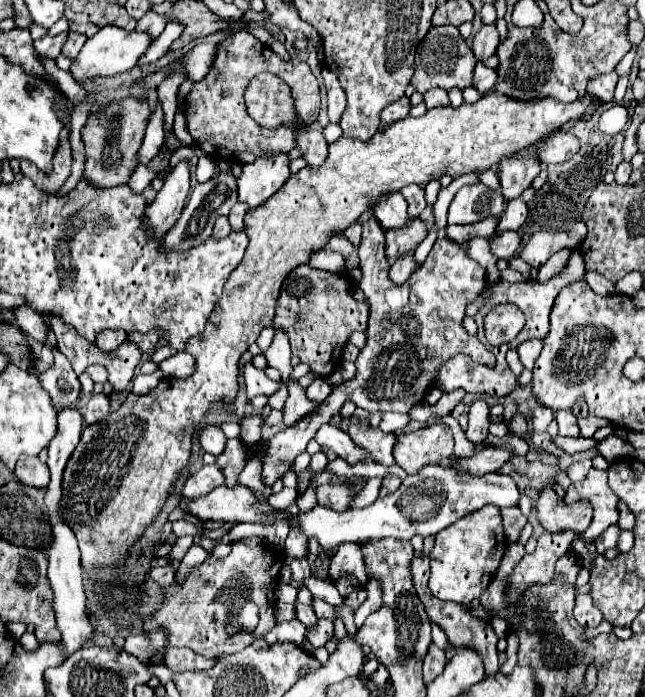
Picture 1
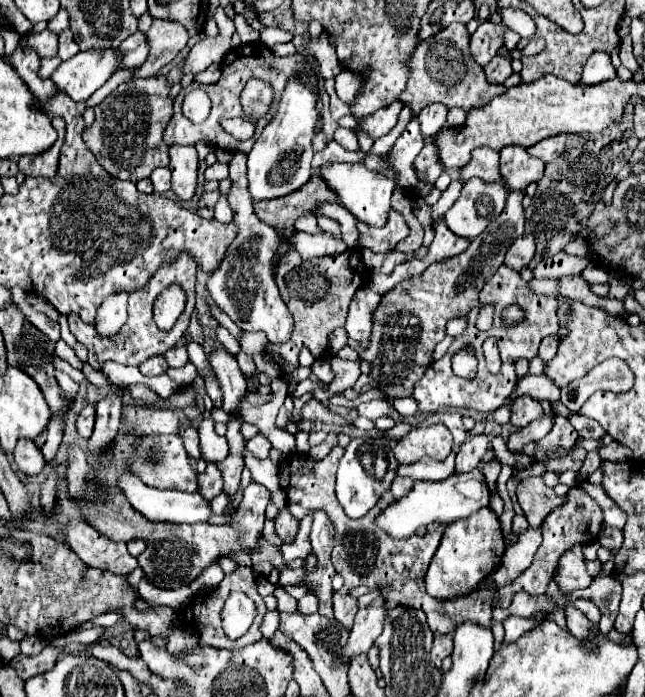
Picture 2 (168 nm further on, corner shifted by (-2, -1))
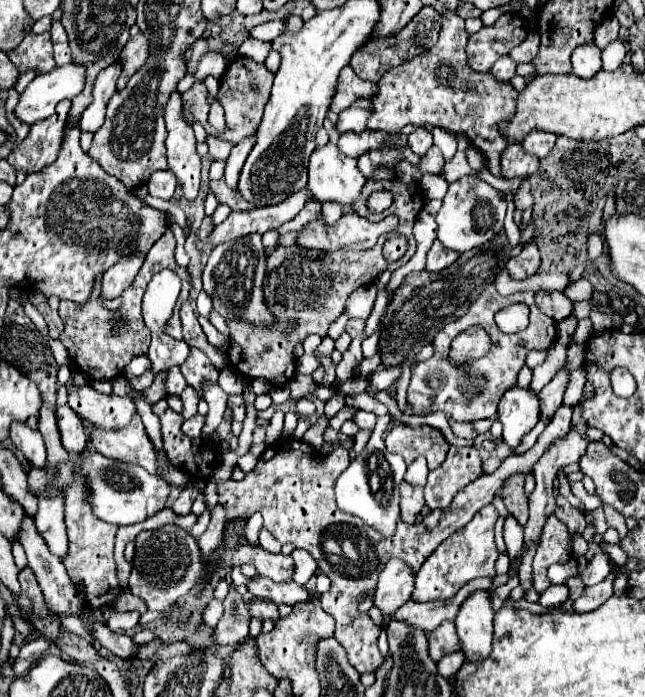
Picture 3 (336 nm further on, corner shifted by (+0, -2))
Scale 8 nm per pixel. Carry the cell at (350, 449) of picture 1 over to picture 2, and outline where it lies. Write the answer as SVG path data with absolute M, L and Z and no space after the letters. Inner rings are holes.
M372 437L352 439L346 447L344 457L340 459L338 473L336 473L336 497L338 497L338 503L342 505L342 509L346 511L346 515L352 519L364 517L378 503L382 493L392 487L396 469L398 469L398 461L386 439L372 439ZM380 453L386 455L386 471L384 473L376 471L376 459Z

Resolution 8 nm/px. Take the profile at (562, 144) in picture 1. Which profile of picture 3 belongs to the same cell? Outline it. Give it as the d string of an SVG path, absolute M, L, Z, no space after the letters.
M534 130L530 132L524 140L522 140L522 148L528 152L528 154L534 154L538 156L540 160L546 158L552 148L556 144L556 134L552 132L542 132L542 130Z

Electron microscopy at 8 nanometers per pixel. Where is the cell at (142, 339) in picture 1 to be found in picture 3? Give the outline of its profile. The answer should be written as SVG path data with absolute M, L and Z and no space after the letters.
M168 230L152 248L150 252L146 254L146 260L140 268L140 272L136 274L136 280L130 284L130 288L124 290L124 294L116 300L102 300L98 298L100 290L98 290L98 284L100 280L96 280L96 286L94 286L94 292L90 296L90 300L80 306L80 304L74 304L74 302L60 302L60 318L64 322L64 330L60 334L60 342L66 346L70 358L78 364L78 368L86 374L86 378L90 380L114 380L116 376L120 376L126 368L126 364L134 358L134 356L142 356L148 352L148 346L150 346L150 332L148 328L144 326L144 320L142 320L142 312L140 312L140 304L142 304L142 294L146 290L146 284L150 282L150 278L168 268L168 270L174 270L180 278L182 278L182 288L178 302L174 308L174 314L172 318L168 320L168 326L166 326L166 332L172 336L172 338L178 338L182 340L182 324L180 324L180 306L183 302L186 302L189 298L190 284L188 284L188 272L186 268L180 268L174 260L174 250L176 250L176 240L174 240L174 234Z

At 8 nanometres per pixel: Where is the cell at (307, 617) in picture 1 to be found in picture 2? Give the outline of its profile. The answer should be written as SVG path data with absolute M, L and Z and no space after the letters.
M282 587L274 589L274 597L278 601L278 611L286 611L286 613L296 613L296 599L292 595L288 595Z

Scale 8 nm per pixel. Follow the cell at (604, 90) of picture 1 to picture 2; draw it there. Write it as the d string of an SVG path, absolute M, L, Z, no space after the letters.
M592 53L588 57L588 61L584 63L584 71L582 71L582 79L580 83L584 85L598 85L602 81L608 81L616 75L616 69L610 61L608 53Z

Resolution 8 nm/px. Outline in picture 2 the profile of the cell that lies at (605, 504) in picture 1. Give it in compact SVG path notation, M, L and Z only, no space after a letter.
M572 487L572 489L568 491L568 503L564 503L562 507L556 507L556 509L544 519L544 525L542 525L544 541L542 541L542 545L538 547L532 565L530 565L512 585L506 585L504 589L500 589L498 607L508 607L510 601L512 601L512 597L514 597L514 593L518 593L518 591L526 591L526 593L530 593L530 595L542 595L542 593L546 591L548 581L552 579L552 571L556 569L560 555L562 555L568 547L572 547L572 545L586 543L586 541L596 541L602 525L604 525L604 517L602 517L600 505L596 505L586 493L580 493L580 489Z

